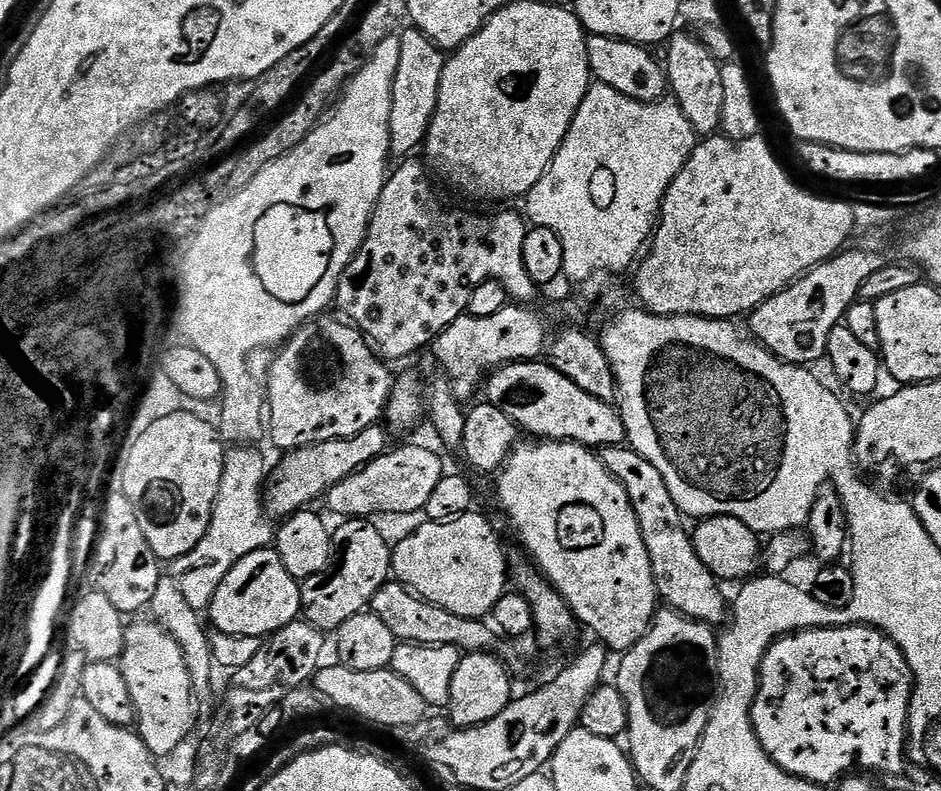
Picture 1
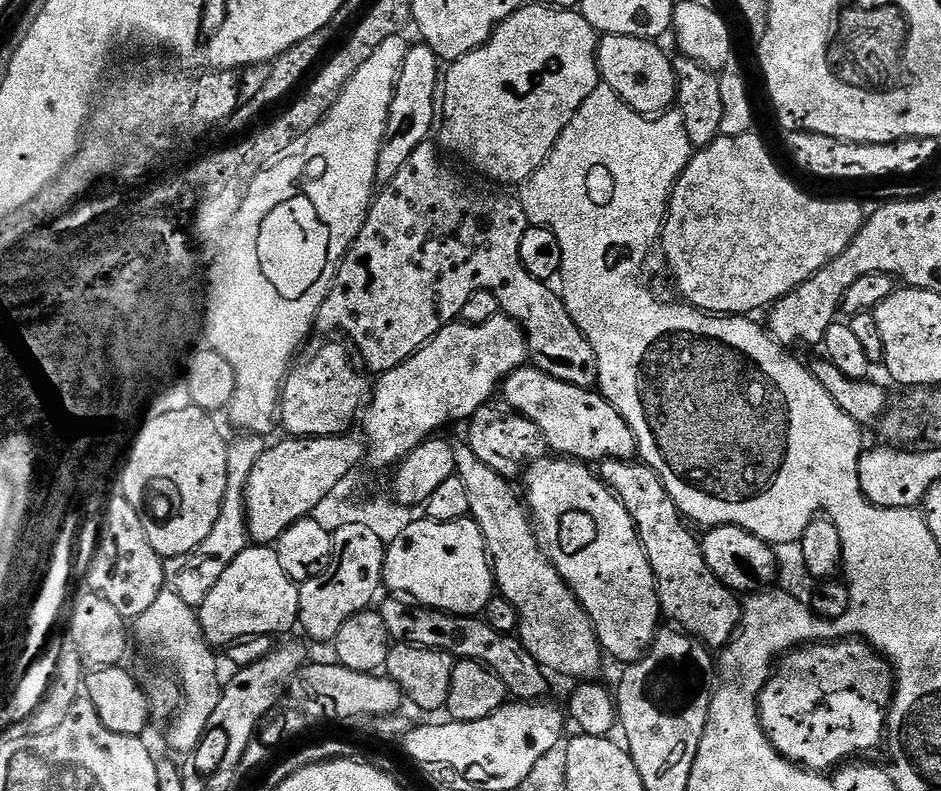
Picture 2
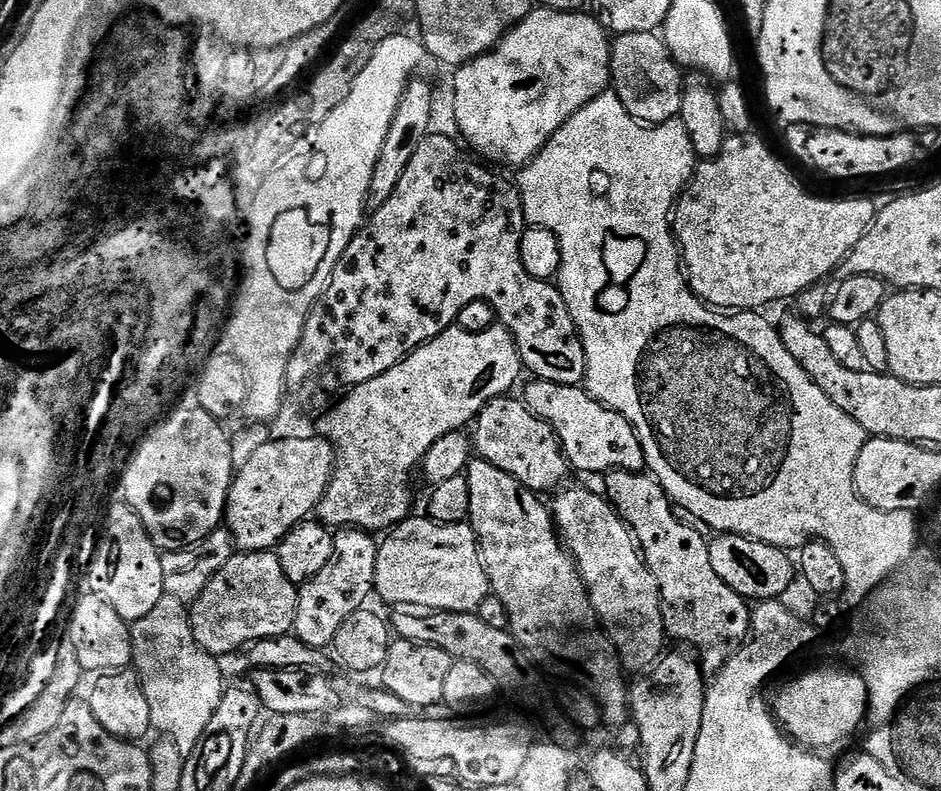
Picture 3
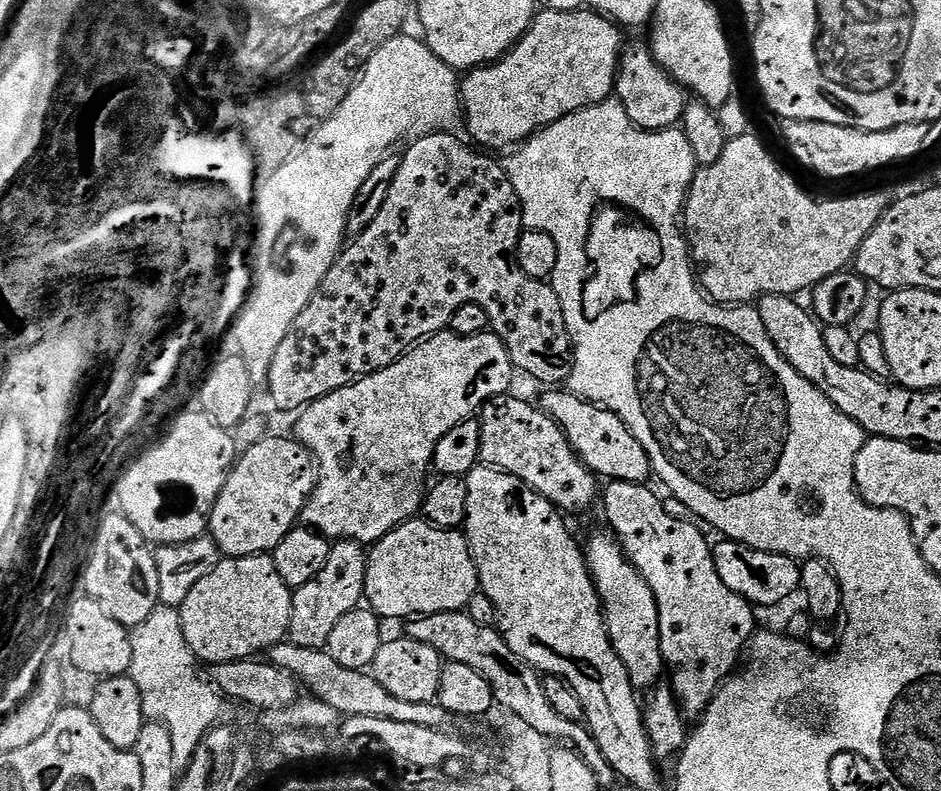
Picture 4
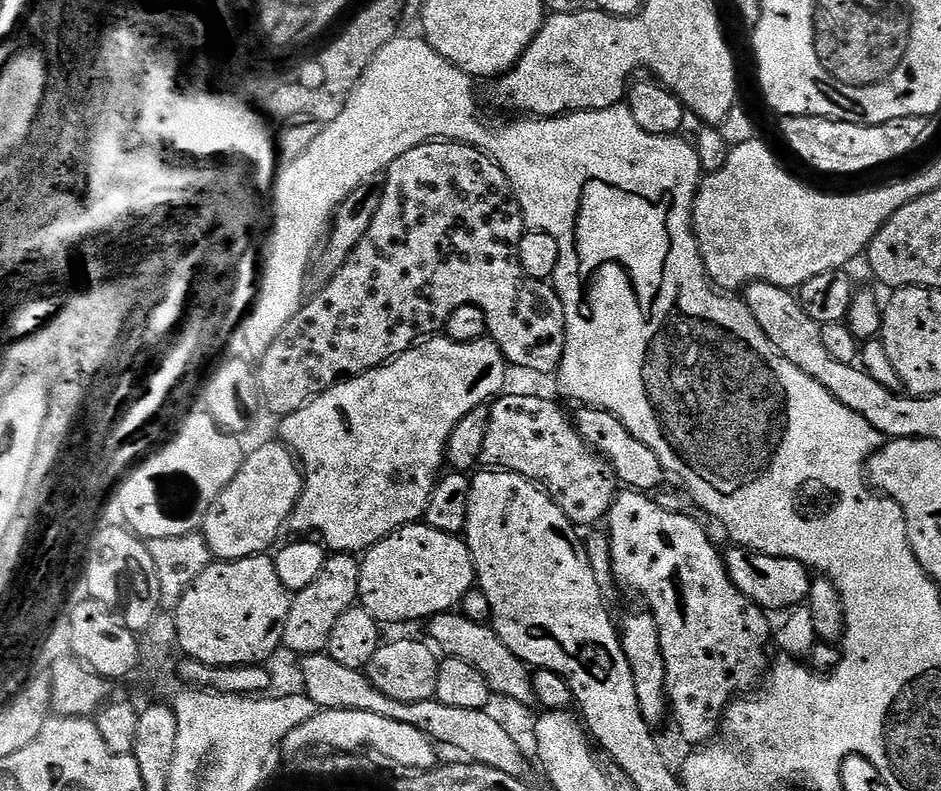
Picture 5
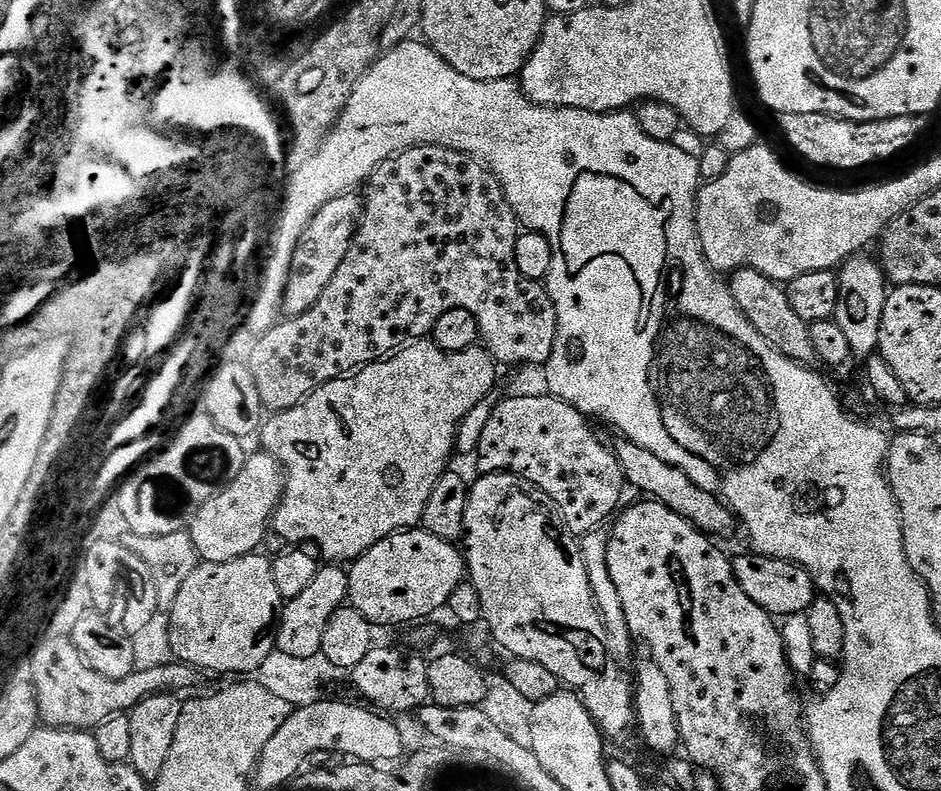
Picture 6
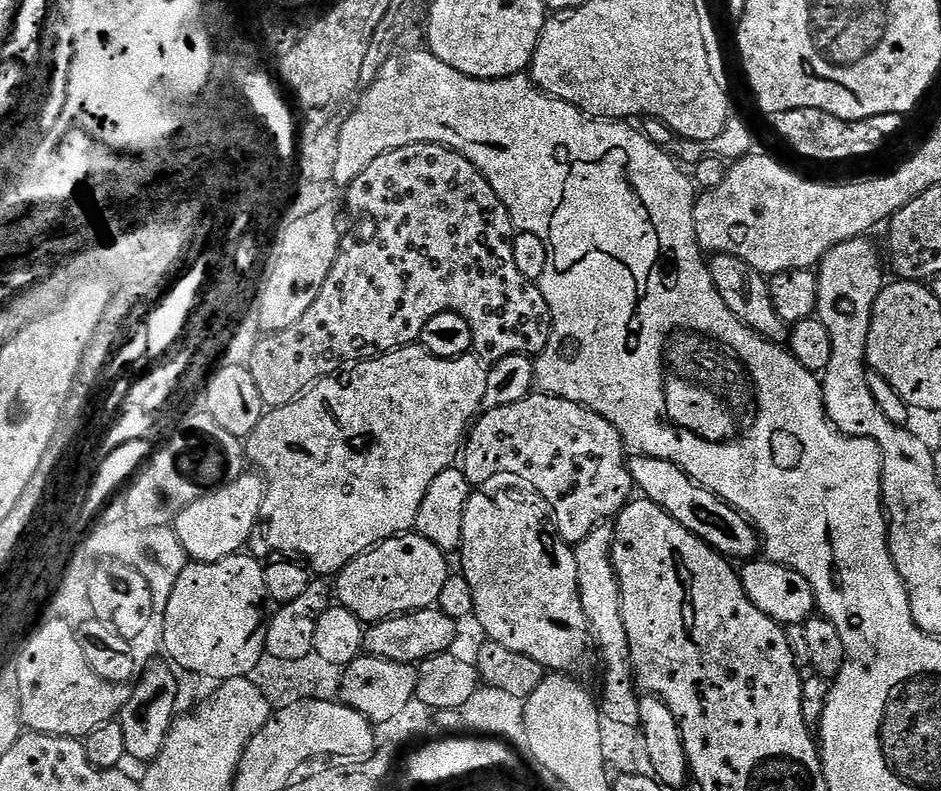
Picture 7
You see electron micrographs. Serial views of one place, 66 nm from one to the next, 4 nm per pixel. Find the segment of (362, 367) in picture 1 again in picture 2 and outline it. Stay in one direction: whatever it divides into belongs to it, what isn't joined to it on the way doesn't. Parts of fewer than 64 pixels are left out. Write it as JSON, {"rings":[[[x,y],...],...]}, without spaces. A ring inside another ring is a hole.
{"rings":[[[324,344],[309,358],[308,364],[297,363],[289,371],[280,393],[278,417],[289,437],[342,436],[351,429],[348,427],[352,419],[361,415],[370,396],[370,380],[368,384],[369,377],[352,365],[353,353],[345,348],[340,344]]]}

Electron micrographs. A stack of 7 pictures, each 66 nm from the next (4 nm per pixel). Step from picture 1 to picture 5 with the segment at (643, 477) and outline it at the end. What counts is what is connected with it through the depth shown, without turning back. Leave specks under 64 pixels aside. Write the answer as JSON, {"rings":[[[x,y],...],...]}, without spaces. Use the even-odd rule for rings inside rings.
{"rings":[[[624,490],[612,503],[606,517],[612,572],[621,589],[637,592],[648,603],[645,605],[658,628],[662,658],[666,662],[671,715],[676,715],[676,724],[685,742],[692,744],[688,746],[703,746],[719,733],[724,709],[737,693],[755,689],[769,671],[770,656],[764,651],[768,642],[770,646],[770,629],[765,609],[759,608],[753,600],[746,598],[746,594],[742,594],[742,590],[738,590],[738,586],[734,586],[721,549],[712,545],[707,530],[698,521],[680,512],[671,512],[652,499],[651,495],[642,492]]]}

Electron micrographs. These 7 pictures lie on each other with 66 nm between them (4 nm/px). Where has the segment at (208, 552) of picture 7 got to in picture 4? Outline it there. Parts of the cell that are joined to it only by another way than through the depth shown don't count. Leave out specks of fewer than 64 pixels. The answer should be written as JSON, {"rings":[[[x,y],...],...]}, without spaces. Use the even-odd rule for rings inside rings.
{"rings":[[[275,434],[265,436],[263,440],[259,440],[254,446],[245,448],[239,453],[236,463],[232,466],[232,471],[229,472],[226,482],[222,486],[222,490],[214,502],[212,513],[208,516],[208,532],[210,533],[213,542],[220,547],[221,553],[228,558],[271,554],[278,546],[278,542],[282,542],[282,538],[286,538],[286,534],[290,534],[290,530],[297,527],[300,515],[304,509],[304,504],[309,498],[311,498],[312,492],[316,489],[317,483],[318,465],[316,463],[316,457],[313,456],[312,451],[309,450],[305,444],[301,444],[300,441],[295,438],[289,438],[289,440],[287,440],[286,437],[275,436]]]}

